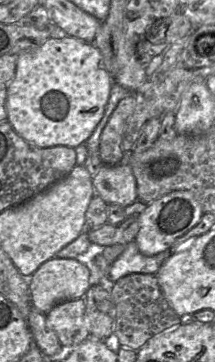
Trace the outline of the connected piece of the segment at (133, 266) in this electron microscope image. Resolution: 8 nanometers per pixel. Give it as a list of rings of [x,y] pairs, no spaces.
[[[133,240],[122,254],[112,263],[108,276],[112,283],[131,273],[156,274],[170,257],[170,249],[154,256],[143,255]]]

